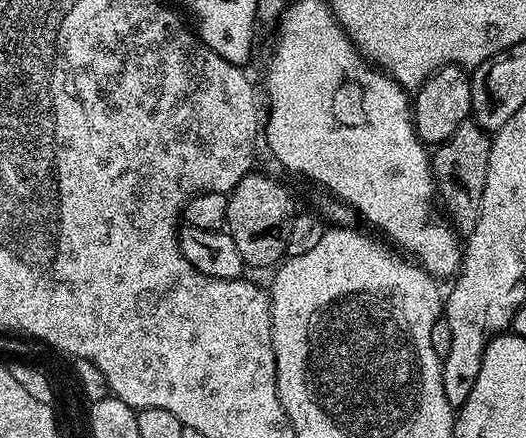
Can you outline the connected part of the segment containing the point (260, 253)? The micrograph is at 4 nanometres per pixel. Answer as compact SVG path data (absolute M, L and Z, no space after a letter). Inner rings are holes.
M248 173L228 194L226 229L238 252L242 252L242 260L249 267L275 267L288 253L290 228L296 219L298 207L291 192L278 179L256 173Z

